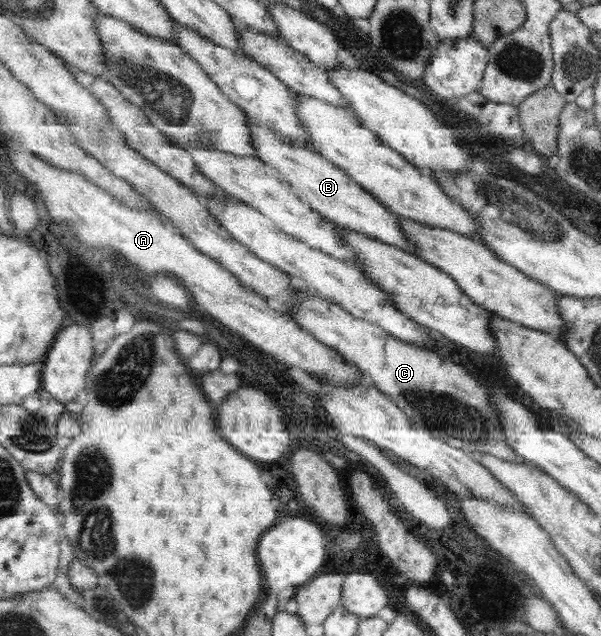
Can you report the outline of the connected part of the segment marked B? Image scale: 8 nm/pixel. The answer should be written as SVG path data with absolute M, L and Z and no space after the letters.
M253 122L250 128L258 152L257 158L282 173L295 189L305 194L312 208L326 216L328 221L335 222L339 229L355 230L356 233L366 234L376 241L384 241L398 249L416 253L418 244L414 246L414 242L410 242L411 239L402 226L402 216L395 214L386 204L378 201L340 167L314 149L302 149L292 145L283 134L276 133L274 129L264 129L263 126Z

